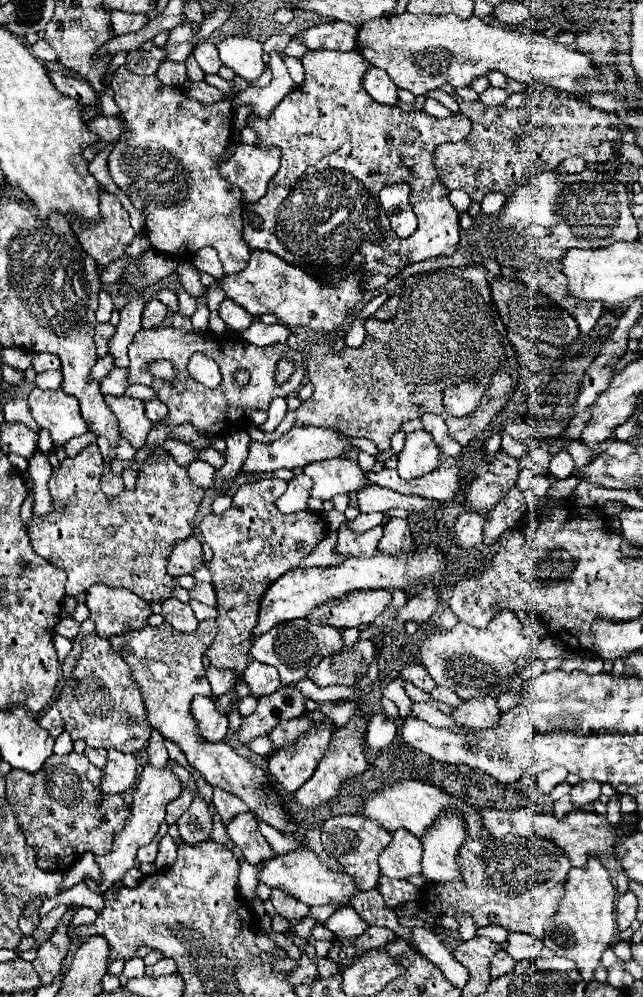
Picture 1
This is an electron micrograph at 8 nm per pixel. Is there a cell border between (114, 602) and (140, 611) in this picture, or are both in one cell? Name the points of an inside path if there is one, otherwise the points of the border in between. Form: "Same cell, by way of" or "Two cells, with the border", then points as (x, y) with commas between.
Same cell, by way of (126, 611)

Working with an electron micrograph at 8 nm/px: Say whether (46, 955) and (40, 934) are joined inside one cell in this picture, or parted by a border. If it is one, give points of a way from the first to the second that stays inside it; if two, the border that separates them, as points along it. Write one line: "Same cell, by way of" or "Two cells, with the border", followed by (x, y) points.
Two cells, with the border (42, 943), (49, 940), (51, 934), (55, 932), (57, 924), (59, 924), (59, 922), (63, 919), (63, 916), (66, 915), (68, 911), (73, 910)

